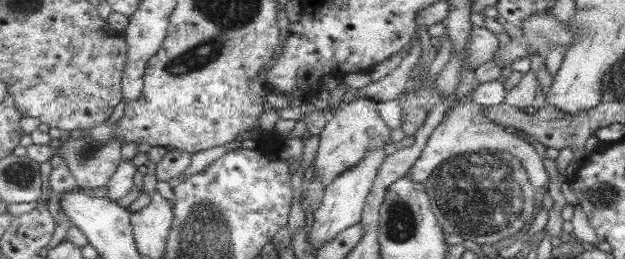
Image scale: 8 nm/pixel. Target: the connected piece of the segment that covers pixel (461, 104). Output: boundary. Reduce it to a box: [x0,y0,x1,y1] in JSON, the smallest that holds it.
[408,68,549,189]

